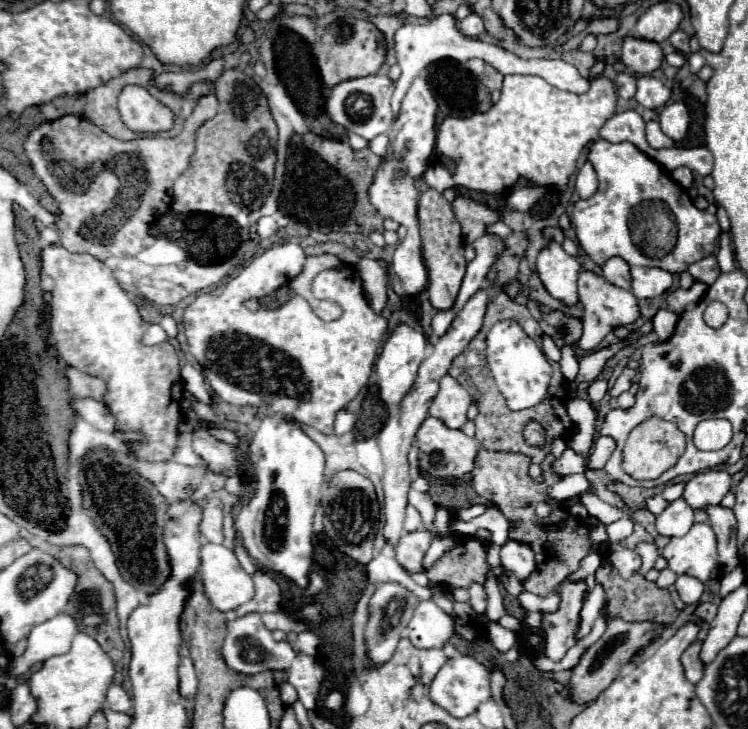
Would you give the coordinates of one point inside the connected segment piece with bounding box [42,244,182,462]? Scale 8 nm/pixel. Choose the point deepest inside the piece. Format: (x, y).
(98, 329)

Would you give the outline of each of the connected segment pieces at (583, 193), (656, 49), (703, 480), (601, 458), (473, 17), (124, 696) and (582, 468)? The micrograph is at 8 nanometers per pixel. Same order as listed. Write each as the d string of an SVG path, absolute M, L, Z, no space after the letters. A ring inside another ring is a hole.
M586 162L580 170L578 170L578 178L576 178L576 192L580 194L580 198L590 198L598 188L598 180L596 180L596 172L592 168L590 162Z
M626 36L622 42L620 60L624 62L624 66L628 66L636 74L654 72L660 66L662 58L664 58L664 54L656 42L650 42L644 38L634 38L634 36Z
M706 470L688 478L682 496L694 510L698 510L708 504L720 504L730 488L732 476L726 470Z
M600 436L596 442L596 448L594 448L594 454L590 456L590 468L594 468L594 470L602 468L608 462L614 448L616 448L616 442L612 438Z
M470 14L468 18L464 18L464 20L460 22L460 30L462 30L466 36L476 38L478 34L484 32L484 22L482 22L482 18L480 18L478 14Z
M112 684L106 694L106 706L116 712L128 712L132 708L132 700L120 684Z
M566 450L558 460L556 460L558 470L562 472L562 476L574 474L574 472L586 472L588 470L588 460L582 456L576 456L572 450Z

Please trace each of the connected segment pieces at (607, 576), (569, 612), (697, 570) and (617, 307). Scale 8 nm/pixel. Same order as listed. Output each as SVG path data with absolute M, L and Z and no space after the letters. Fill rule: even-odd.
M600 550L600 554L602 554L604 560L602 560L602 564L596 572L595 580L598 584L602 584L607 598L605 606L602 606L602 610L600 610L602 616L622 618L626 622L644 622L648 618L648 620L658 620L658 622L664 622L664 624L672 624L676 620L680 610L674 606L672 596L666 588L658 588L654 582L648 582L638 570L630 576L630 580L620 578L618 572L612 568L612 564L608 564L606 554L602 550ZM600 576L604 576L604 578L600 578Z
M562 582L558 592L562 596L560 608L554 614L544 614L542 654L552 660L562 660L566 650L576 644L574 630L578 626L578 614L582 608L582 594L588 590L586 582Z
M694 524L682 538L670 538L670 544L660 550L668 560L668 568L676 574L690 574L702 582L708 582L716 564L716 534L710 524Z
M584 268L580 270L580 274L578 274L578 292L580 292L580 302L586 310L584 322L582 322L584 324L582 326L582 338L580 338L582 350L596 348L612 328L616 328L620 324L630 324L640 316L638 300L634 298L632 292L612 286L604 276L600 276L592 270L584 270Z

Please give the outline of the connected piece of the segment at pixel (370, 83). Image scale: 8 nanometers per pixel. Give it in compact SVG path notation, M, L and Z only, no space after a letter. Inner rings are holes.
M374 74L374 76L364 76L364 78L354 78L354 80L340 82L336 88L332 88L328 92L328 100L326 100L328 116L336 124L344 126L348 132L356 132L362 138L372 140L378 134L388 132L392 122L394 122L394 112L390 108L394 86L396 84L386 74ZM352 94L356 96L354 106L352 106Z

